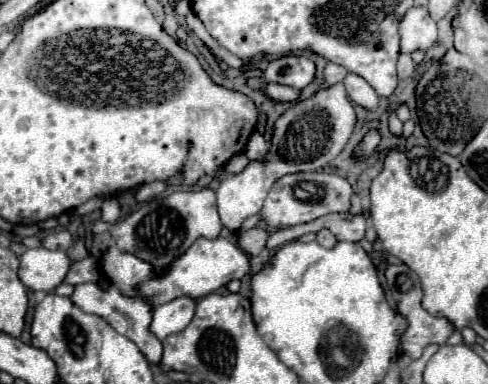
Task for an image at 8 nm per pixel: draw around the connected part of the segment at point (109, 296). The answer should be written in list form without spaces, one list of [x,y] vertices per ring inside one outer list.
[[[83,283],[83,285],[75,287],[75,293],[71,295],[71,301],[81,311],[103,317],[117,333],[131,339],[141,349],[141,353],[147,357],[147,361],[151,361],[153,365],[159,365],[163,349],[161,349],[161,341],[157,337],[153,337],[153,333],[149,333],[149,321],[153,319],[153,307],[145,299],[123,295],[115,285],[109,285],[107,289],[101,289],[97,283]]]

